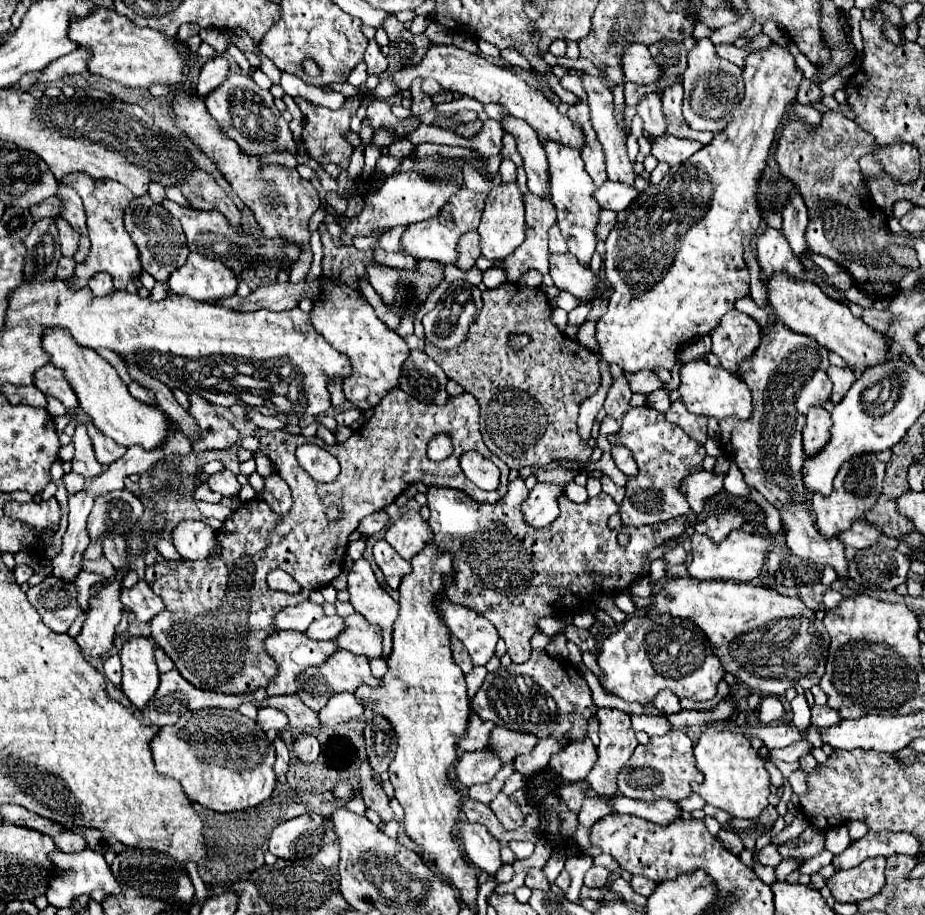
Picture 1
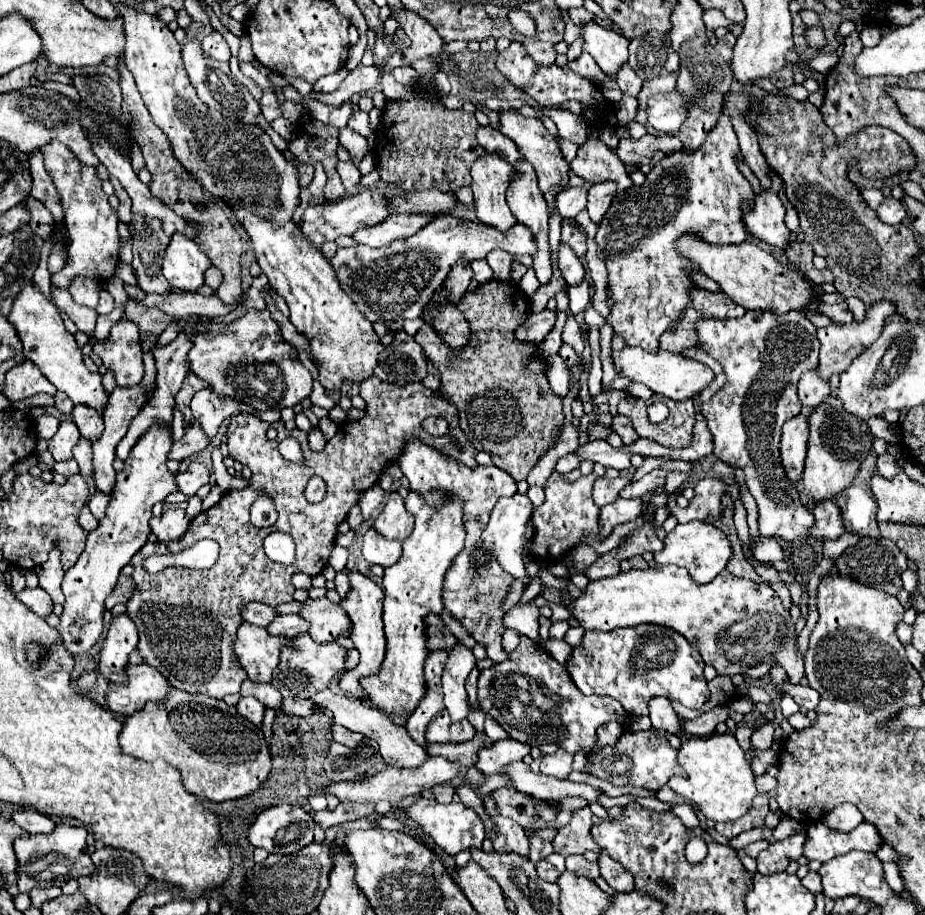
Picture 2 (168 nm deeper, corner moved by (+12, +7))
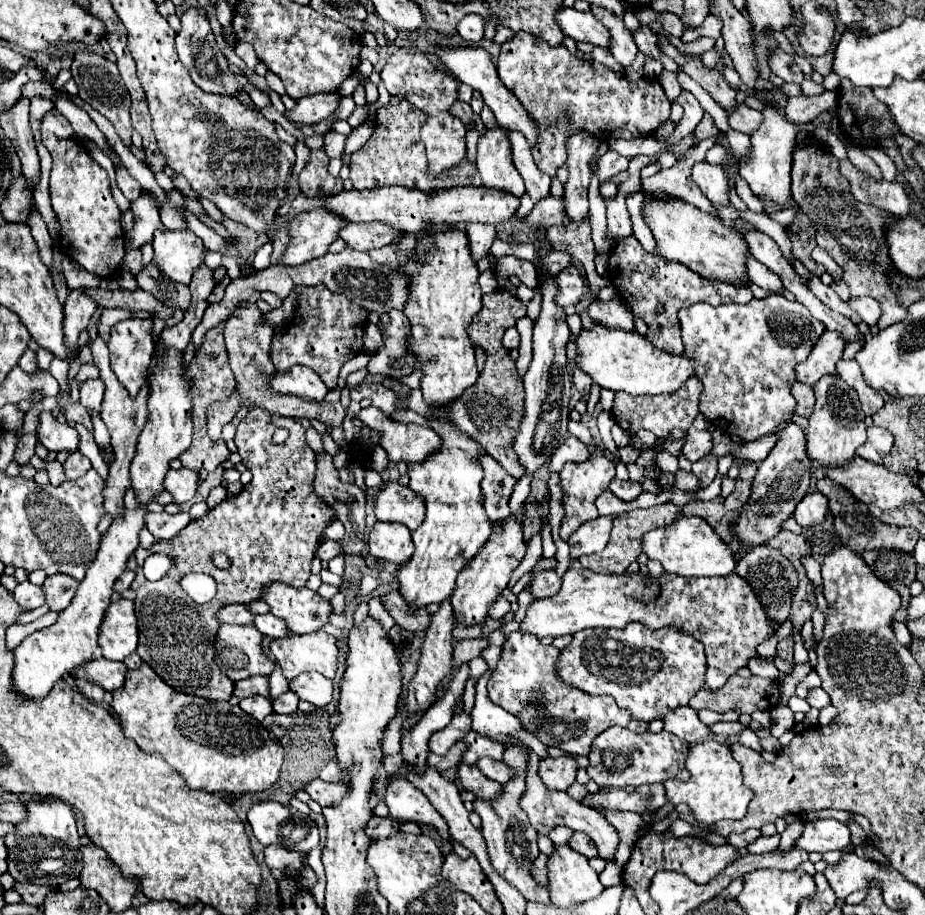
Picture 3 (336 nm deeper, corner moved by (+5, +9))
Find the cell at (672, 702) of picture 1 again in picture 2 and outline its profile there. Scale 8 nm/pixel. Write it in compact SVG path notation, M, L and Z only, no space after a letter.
M655 696L655 700L651 700L649 704L649 718L653 722L653 728L657 730L667 730L677 734L679 732L679 716L675 714L671 702L663 696Z

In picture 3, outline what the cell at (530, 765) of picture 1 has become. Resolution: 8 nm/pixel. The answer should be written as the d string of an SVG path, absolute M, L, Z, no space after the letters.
M470 732L470 734L466 734L466 738L460 738L460 742L466 746L466 754L462 756L462 760L466 764L474 764L482 756L502 760L502 752L504 752L502 744L486 738L486 736L478 736L476 732Z

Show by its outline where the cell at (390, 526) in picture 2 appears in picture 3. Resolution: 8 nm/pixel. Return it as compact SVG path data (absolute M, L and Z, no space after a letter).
M388 482L382 486L376 504L376 518L382 522L400 522L408 526L408 530L416 530L426 514L426 506L414 490L408 486L400 486L398 482Z

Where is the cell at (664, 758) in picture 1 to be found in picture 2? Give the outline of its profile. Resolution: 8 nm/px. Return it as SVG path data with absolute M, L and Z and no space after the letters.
M655 728L645 732L623 732L619 744L603 748L591 766L591 774L613 784L613 786L639 786L647 790L663 788L671 776L683 776L677 762L681 738L671 732L659 732Z

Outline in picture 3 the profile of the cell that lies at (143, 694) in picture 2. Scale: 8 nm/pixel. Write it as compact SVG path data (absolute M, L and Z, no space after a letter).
M96 658L96 660L90 660L82 666L78 666L74 670L74 678L82 678L86 682L102 686L106 692L112 692L122 686L126 672L128 672L128 668L124 666L124 662Z

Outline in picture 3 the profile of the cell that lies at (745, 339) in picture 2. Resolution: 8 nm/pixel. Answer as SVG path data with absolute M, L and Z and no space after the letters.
M768 296L764 300L750 300L748 304L740 306L740 304L724 304L724 306L710 306L710 304L694 304L690 308L682 308L682 312L678 314L680 318L680 326L682 326L682 342L684 342L684 356L686 358L692 358L694 360L694 372L696 376L700 378L700 382L704 384L704 390L700 394L700 414L704 414L712 424L716 424L722 432L728 432L728 434L736 434L740 436L742 440L756 440L760 436L766 436L766 434L774 434L776 432L776 426L780 420L790 420L794 416L794 398L790 394L790 386L796 382L796 374L794 374L794 364L806 360L806 356L810 354L812 346L816 344L816 340L822 336L824 332L824 324L820 320L816 320L806 306L802 306L800 302L792 302L792 300L786 300L784 296Z

